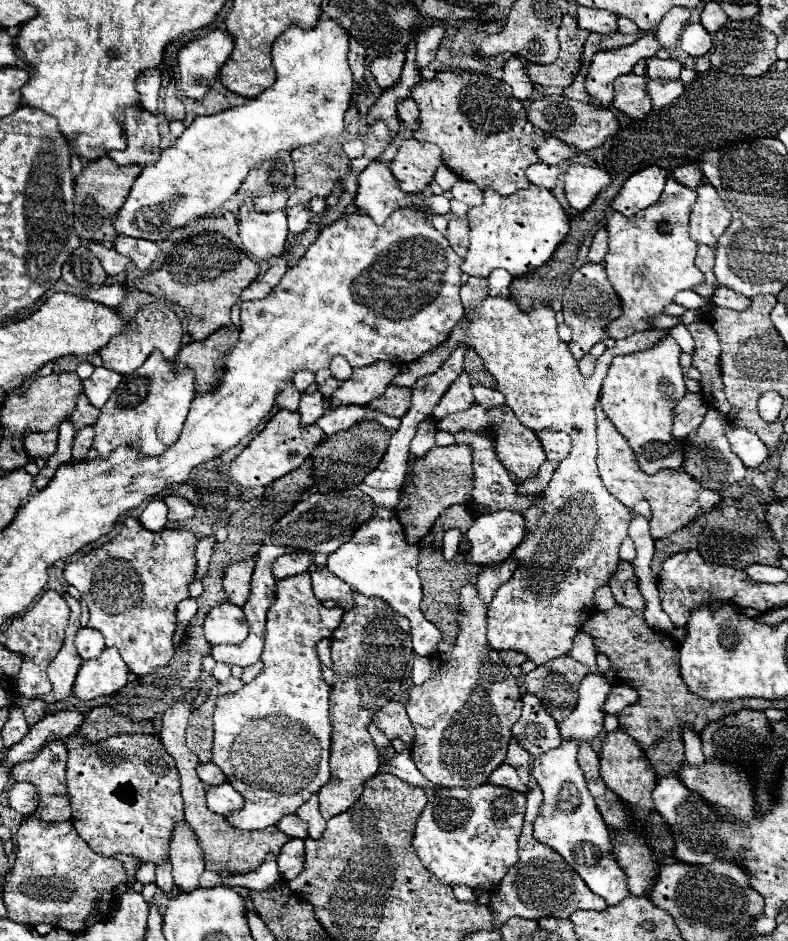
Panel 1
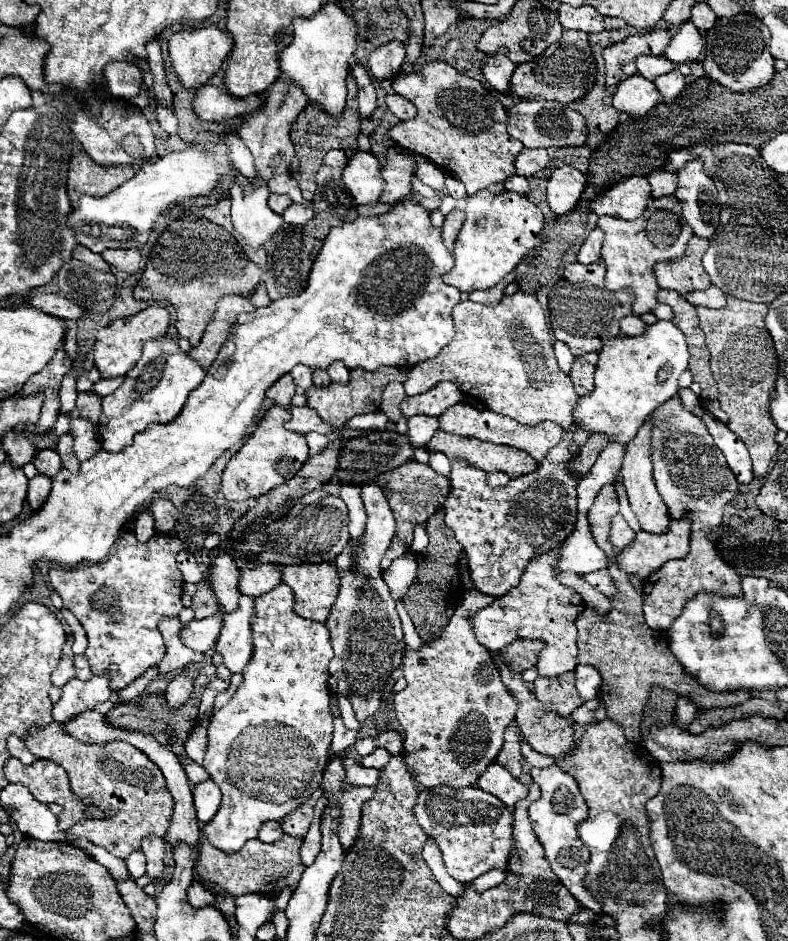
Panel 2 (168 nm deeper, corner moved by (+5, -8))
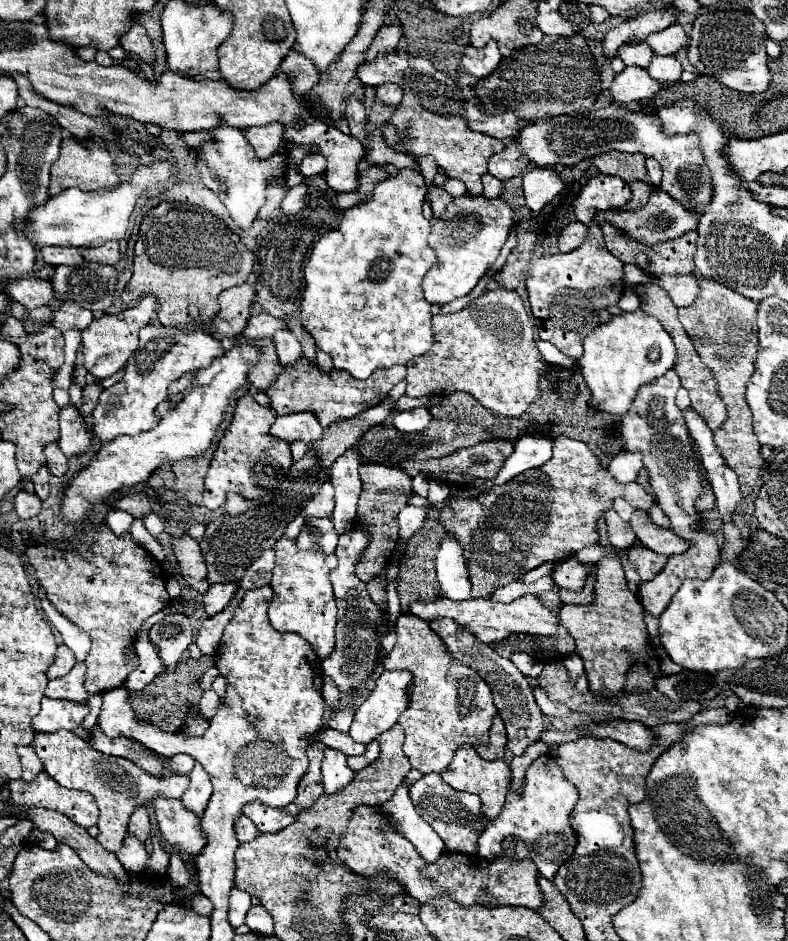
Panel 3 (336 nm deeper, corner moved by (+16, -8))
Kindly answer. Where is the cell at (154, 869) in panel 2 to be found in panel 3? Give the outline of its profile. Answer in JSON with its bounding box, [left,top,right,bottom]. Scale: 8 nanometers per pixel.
[128,809,150,843]

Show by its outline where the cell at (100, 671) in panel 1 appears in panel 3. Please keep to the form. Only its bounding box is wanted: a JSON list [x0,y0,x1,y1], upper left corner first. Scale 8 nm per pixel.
[32,699,88,733]

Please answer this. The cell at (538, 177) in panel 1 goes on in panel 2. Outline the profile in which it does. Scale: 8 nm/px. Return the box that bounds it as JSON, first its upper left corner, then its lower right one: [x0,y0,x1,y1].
[505,175,529,195]

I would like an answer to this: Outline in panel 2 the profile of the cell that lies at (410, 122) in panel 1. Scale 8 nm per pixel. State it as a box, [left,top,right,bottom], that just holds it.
[385,93,415,121]

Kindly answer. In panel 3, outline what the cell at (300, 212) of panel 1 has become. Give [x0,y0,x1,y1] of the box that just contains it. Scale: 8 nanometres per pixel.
[280,183,306,215]

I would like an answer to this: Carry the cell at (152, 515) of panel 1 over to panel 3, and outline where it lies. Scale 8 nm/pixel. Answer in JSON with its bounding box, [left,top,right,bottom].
[106,509,134,535]

